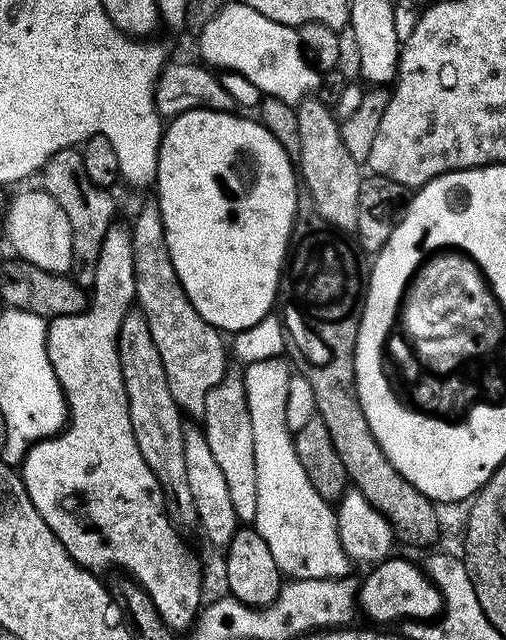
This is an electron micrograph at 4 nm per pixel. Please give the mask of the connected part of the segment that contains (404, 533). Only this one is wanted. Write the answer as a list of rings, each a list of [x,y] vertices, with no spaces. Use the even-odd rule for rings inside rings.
[[[304,194],[299,197],[298,207],[296,210],[296,223],[292,226],[292,239],[290,244],[290,263],[286,268],[286,292],[288,288],[288,301],[284,304],[284,312],[282,311],[282,323],[286,329],[287,339],[296,347],[296,364],[294,360],[294,368],[299,375],[306,378],[306,382],[310,382],[311,388],[314,389],[314,402],[316,403],[316,414],[322,418],[322,422],[326,422],[326,430],[330,430],[330,438],[334,442],[334,450],[338,450],[338,458],[342,458],[342,466],[346,466],[346,474],[350,481],[351,487],[355,491],[360,492],[366,498],[366,502],[370,502],[370,506],[374,506],[374,510],[378,510],[390,522],[395,539],[400,540],[404,544],[409,544],[412,548],[428,548],[431,549],[436,539],[440,536],[440,520],[436,517],[437,505],[426,494],[419,492],[416,487],[408,481],[405,476],[400,473],[390,462],[390,458],[386,458],[386,454],[382,450],[382,446],[378,446],[378,442],[374,438],[374,434],[370,430],[370,422],[366,422],[366,414],[362,414],[362,406],[358,402],[358,394],[356,393],[356,367],[354,366],[354,358],[356,357],[356,339],[358,338],[358,330],[360,329],[360,319],[364,313],[364,297],[368,295],[368,274],[369,269],[366,267],[365,257],[362,255],[359,247],[351,239],[345,238],[332,225],[316,212],[312,207],[312,197]]]

